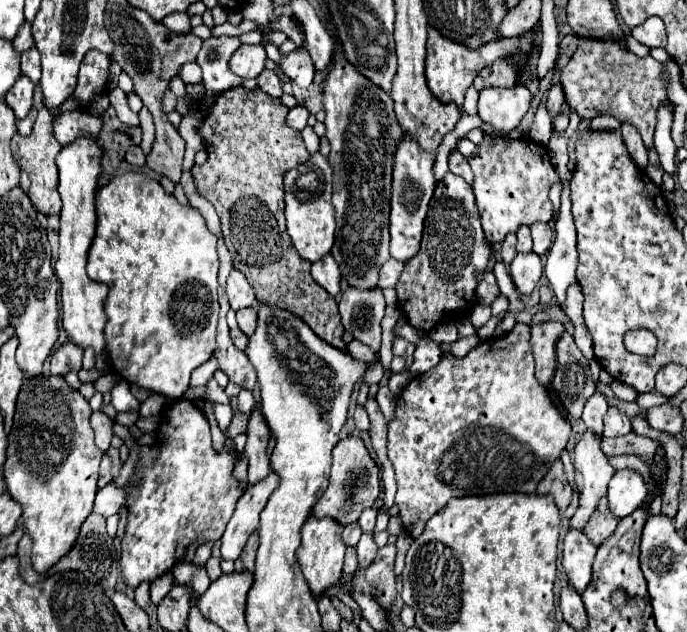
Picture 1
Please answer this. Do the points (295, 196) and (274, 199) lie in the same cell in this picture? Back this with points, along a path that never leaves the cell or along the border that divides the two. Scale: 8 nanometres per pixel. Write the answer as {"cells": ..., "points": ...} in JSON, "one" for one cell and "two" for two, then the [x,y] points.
{"cells":"two","points":[[311,155],[307,163],[292,167],[292,170],[287,170],[283,176],[287,232],[292,245],[298,250],[300,257],[311,264]]}

